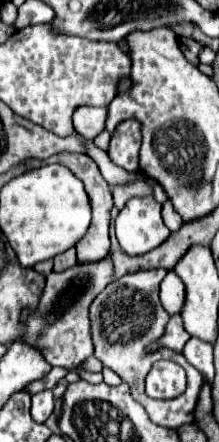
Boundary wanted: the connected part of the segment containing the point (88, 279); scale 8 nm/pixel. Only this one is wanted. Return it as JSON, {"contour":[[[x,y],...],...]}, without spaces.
{"contour":[[[104,258],[94,264],[76,264],[60,274],[52,272],[46,276],[46,288],[40,298],[36,312],[24,312],[26,332],[22,340],[42,350],[44,358],[52,366],[64,366],[68,371],[76,372],[82,380],[92,384],[103,381],[102,373],[86,372],[79,369],[80,362],[92,354],[92,336],[90,336],[90,320],[88,306],[104,290],[104,286],[112,280],[112,262]]]}

